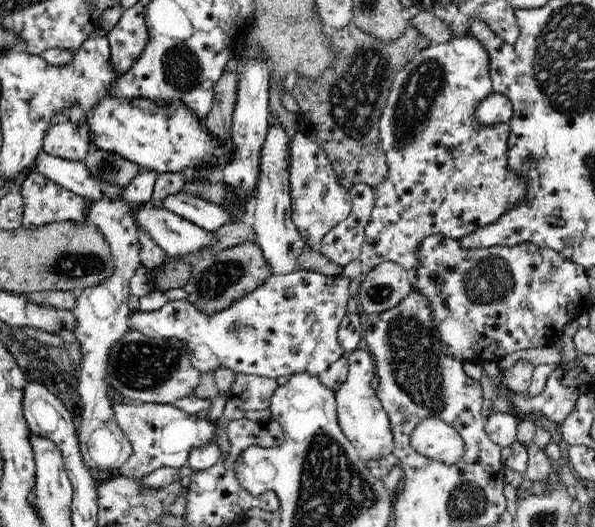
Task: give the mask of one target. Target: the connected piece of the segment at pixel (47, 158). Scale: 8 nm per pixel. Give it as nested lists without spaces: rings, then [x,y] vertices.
[[[44,150],[37,154],[33,169],[49,180],[60,184],[65,190],[71,190],[71,193],[89,198],[91,201],[104,199],[113,201],[124,194],[123,187],[97,181],[91,177],[83,161],[57,158]]]

